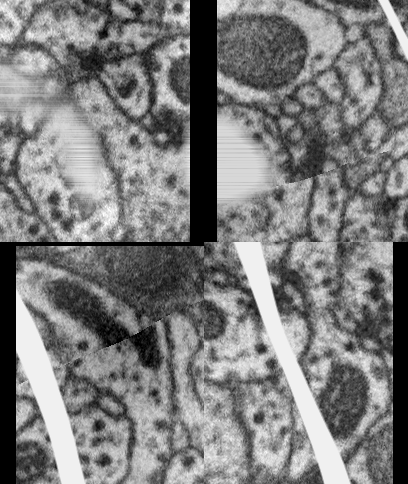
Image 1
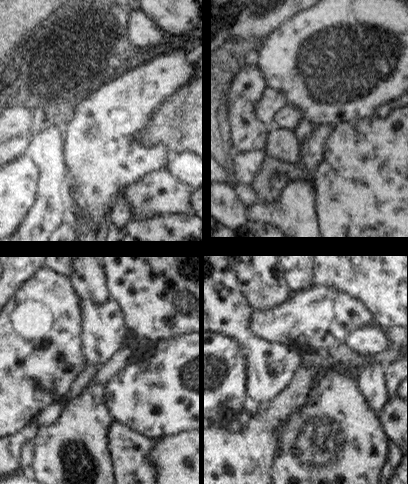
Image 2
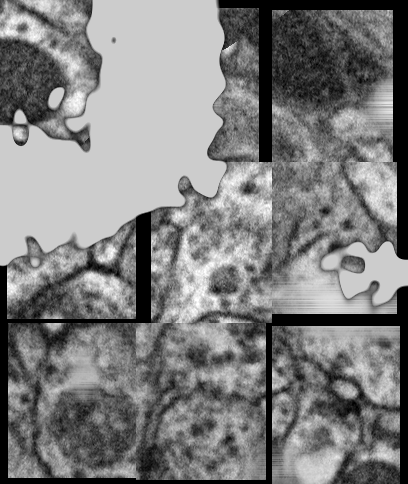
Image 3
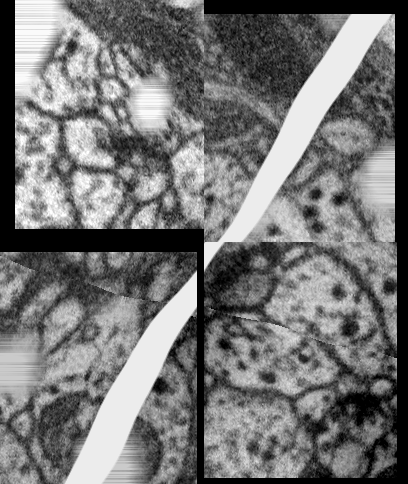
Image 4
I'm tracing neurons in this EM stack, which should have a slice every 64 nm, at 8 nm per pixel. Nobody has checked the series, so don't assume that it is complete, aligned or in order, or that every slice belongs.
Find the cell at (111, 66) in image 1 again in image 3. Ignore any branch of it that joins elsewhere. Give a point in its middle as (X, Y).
(231, 271)

